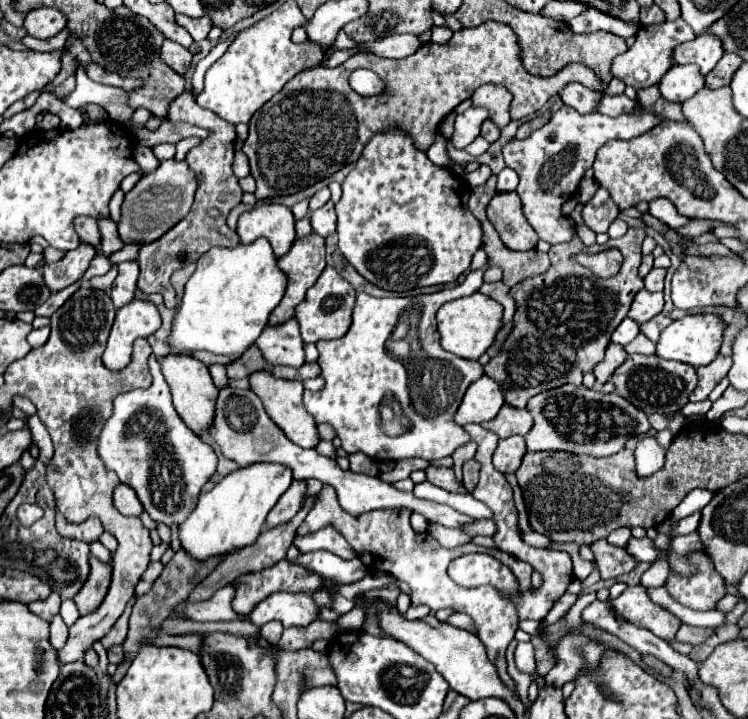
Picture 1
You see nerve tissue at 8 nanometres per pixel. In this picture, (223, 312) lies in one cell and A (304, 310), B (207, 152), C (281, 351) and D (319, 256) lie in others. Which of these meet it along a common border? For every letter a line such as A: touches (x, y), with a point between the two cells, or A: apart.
A: apart
B: touches (216, 246)
C: touches (260, 334)
D: touches (285, 288)

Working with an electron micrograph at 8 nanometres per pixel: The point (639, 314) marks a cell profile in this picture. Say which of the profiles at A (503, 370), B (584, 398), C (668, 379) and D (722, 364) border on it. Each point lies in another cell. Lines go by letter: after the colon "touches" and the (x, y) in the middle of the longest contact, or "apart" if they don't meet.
A: touches (633, 299)
B: apart
C: apart
D: apart

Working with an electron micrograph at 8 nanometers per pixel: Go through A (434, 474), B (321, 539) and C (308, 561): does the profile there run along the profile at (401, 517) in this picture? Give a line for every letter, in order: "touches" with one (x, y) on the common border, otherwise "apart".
A: apart
B: touches (335, 530)
C: touches (362, 562)

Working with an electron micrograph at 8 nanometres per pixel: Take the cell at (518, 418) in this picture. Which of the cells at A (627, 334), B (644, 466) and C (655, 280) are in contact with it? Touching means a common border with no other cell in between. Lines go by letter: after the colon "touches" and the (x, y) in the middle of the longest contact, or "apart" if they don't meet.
A: apart
B: apart
C: apart

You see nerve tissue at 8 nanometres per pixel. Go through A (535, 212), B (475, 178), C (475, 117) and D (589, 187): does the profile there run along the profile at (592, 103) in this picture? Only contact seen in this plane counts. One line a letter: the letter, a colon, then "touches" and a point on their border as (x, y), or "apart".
A: touches (579, 111)
B: apart
C: apart
D: apart

